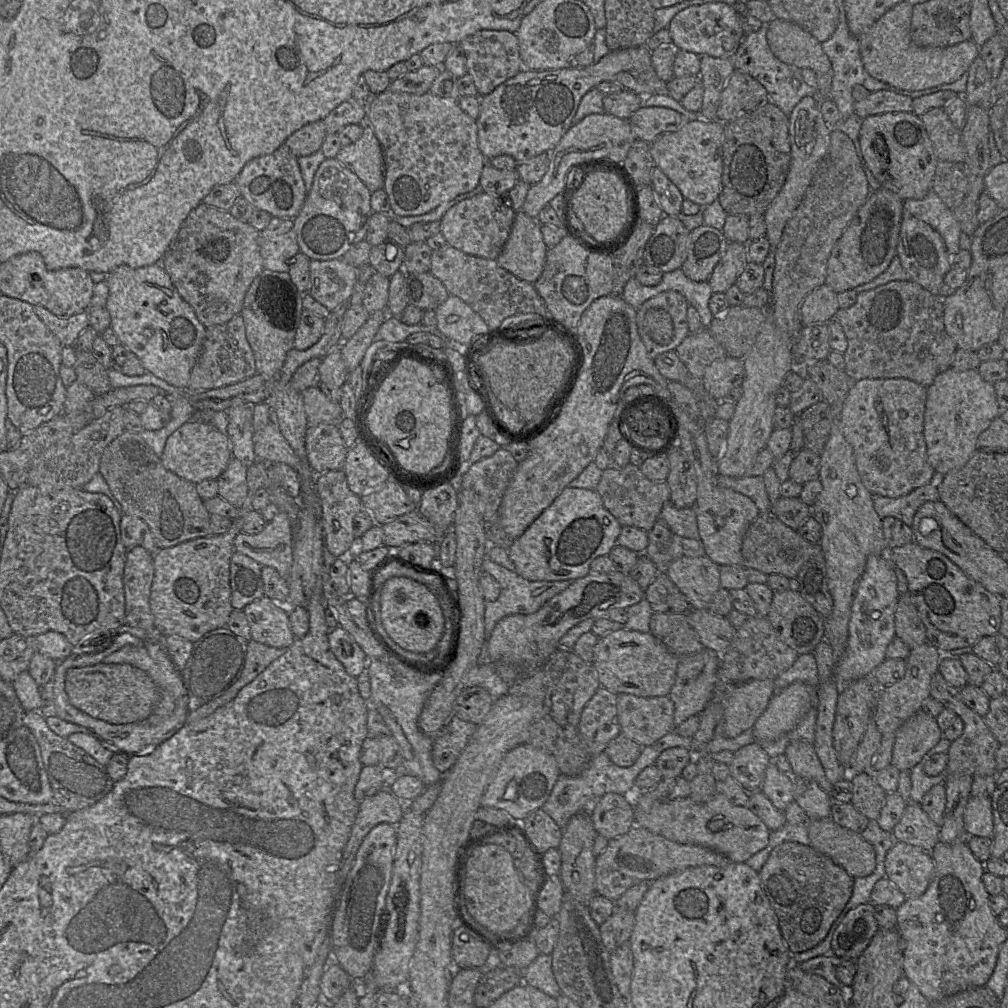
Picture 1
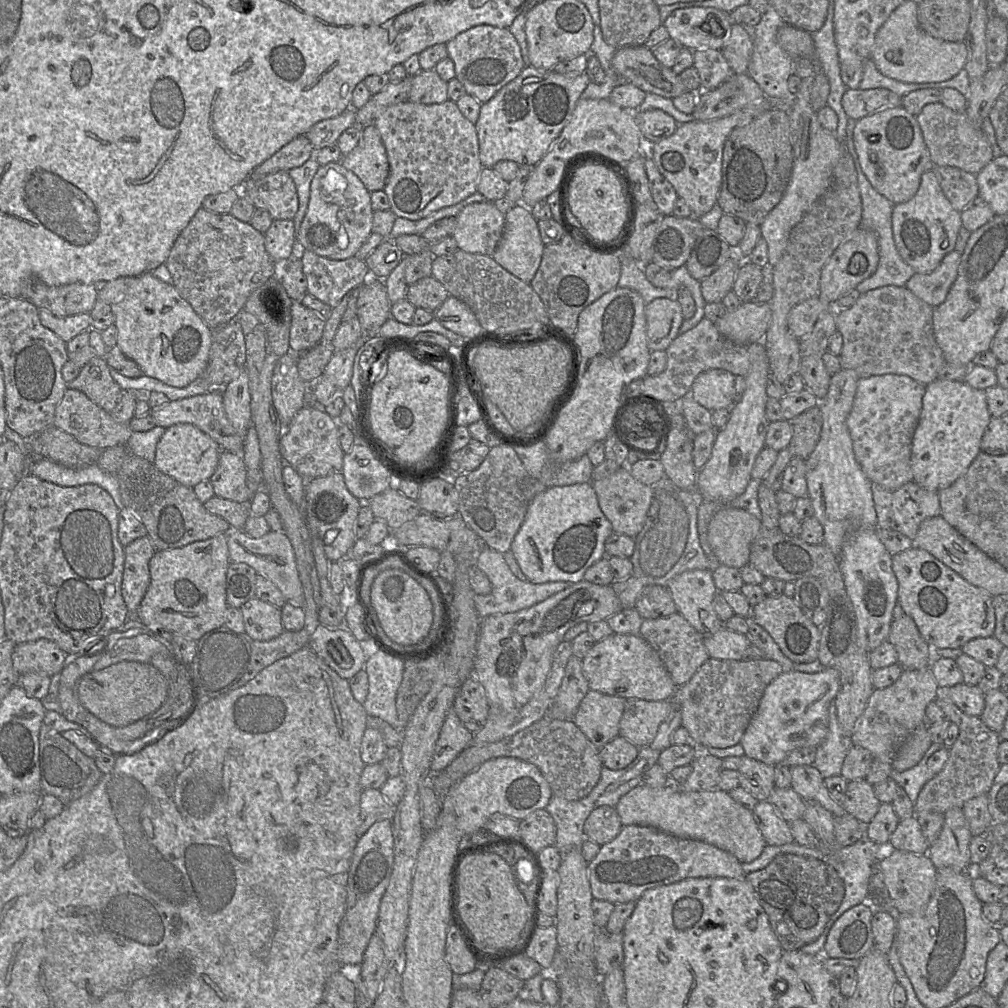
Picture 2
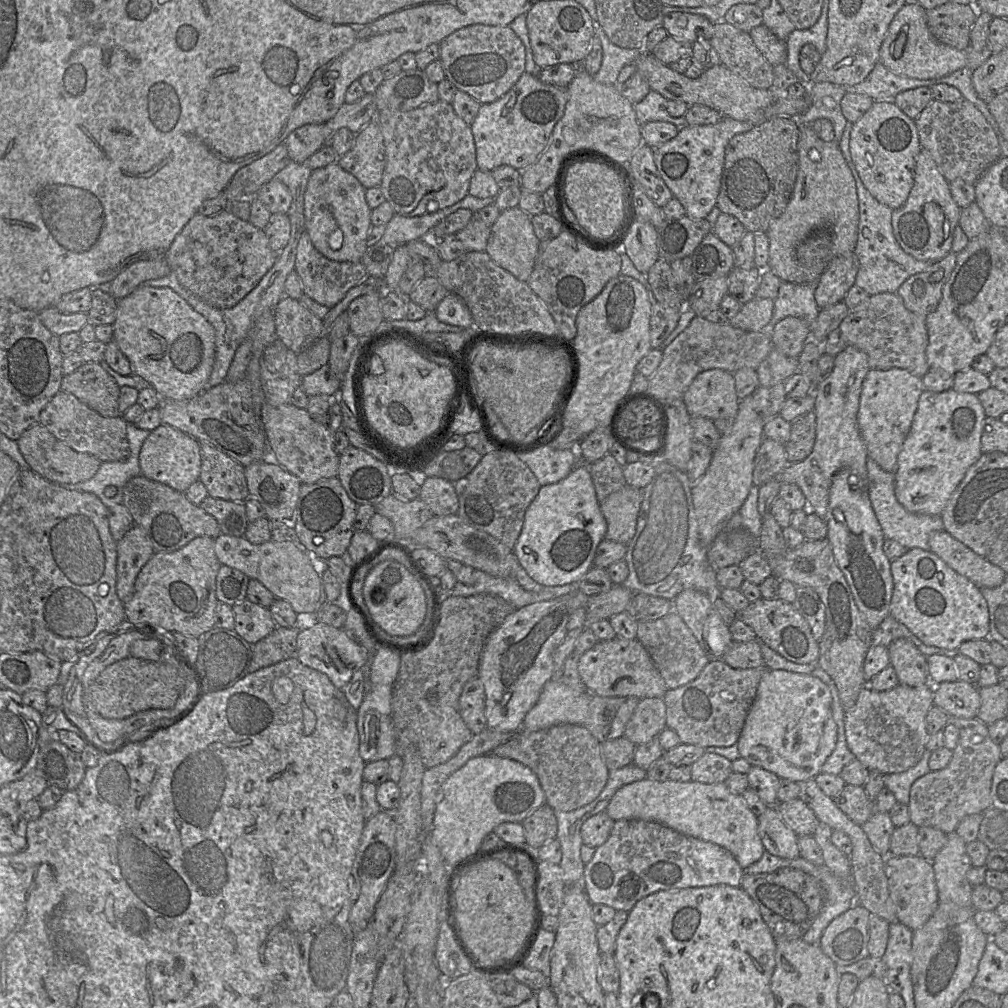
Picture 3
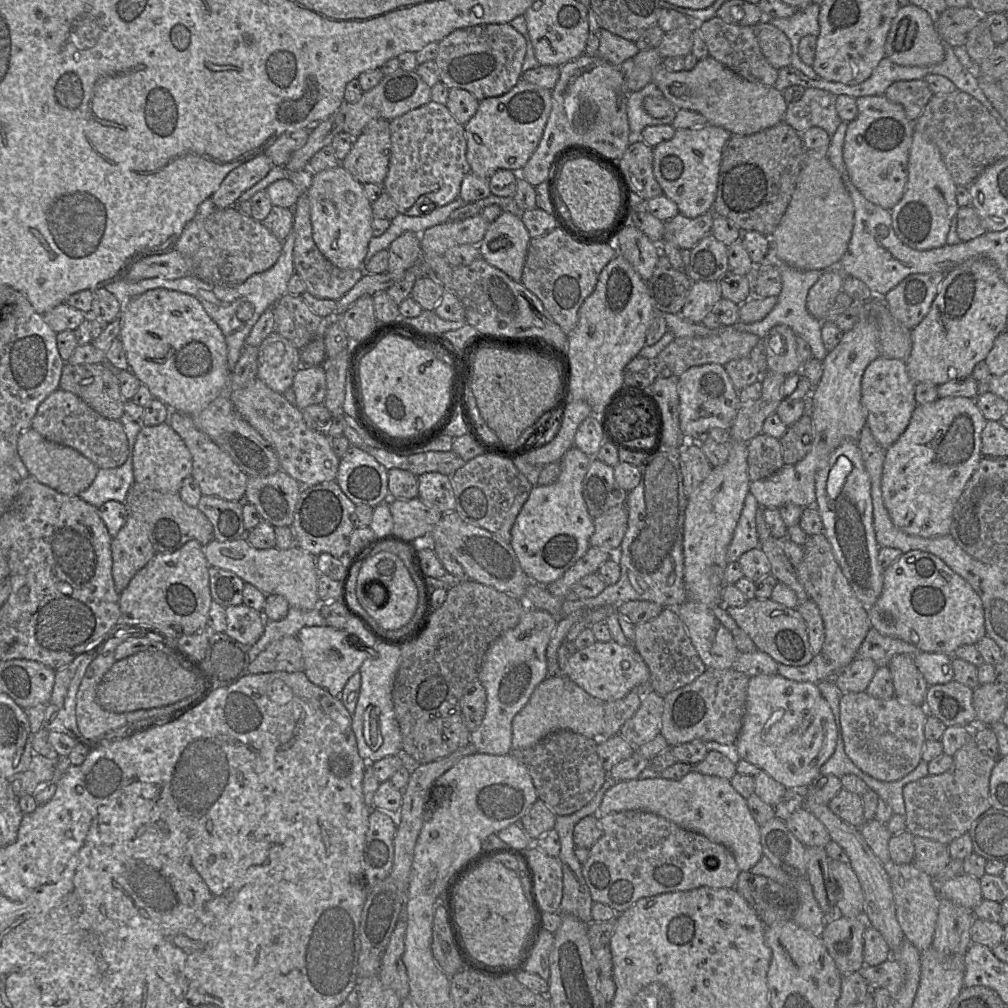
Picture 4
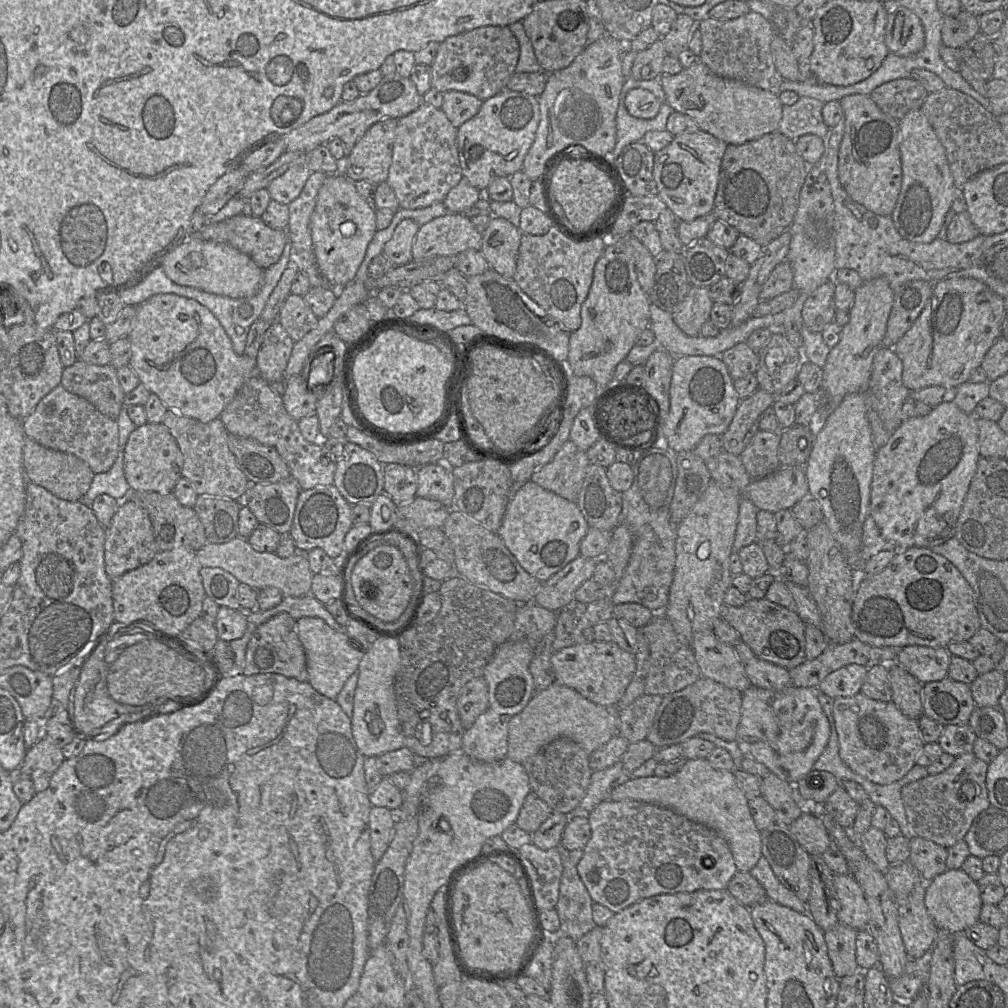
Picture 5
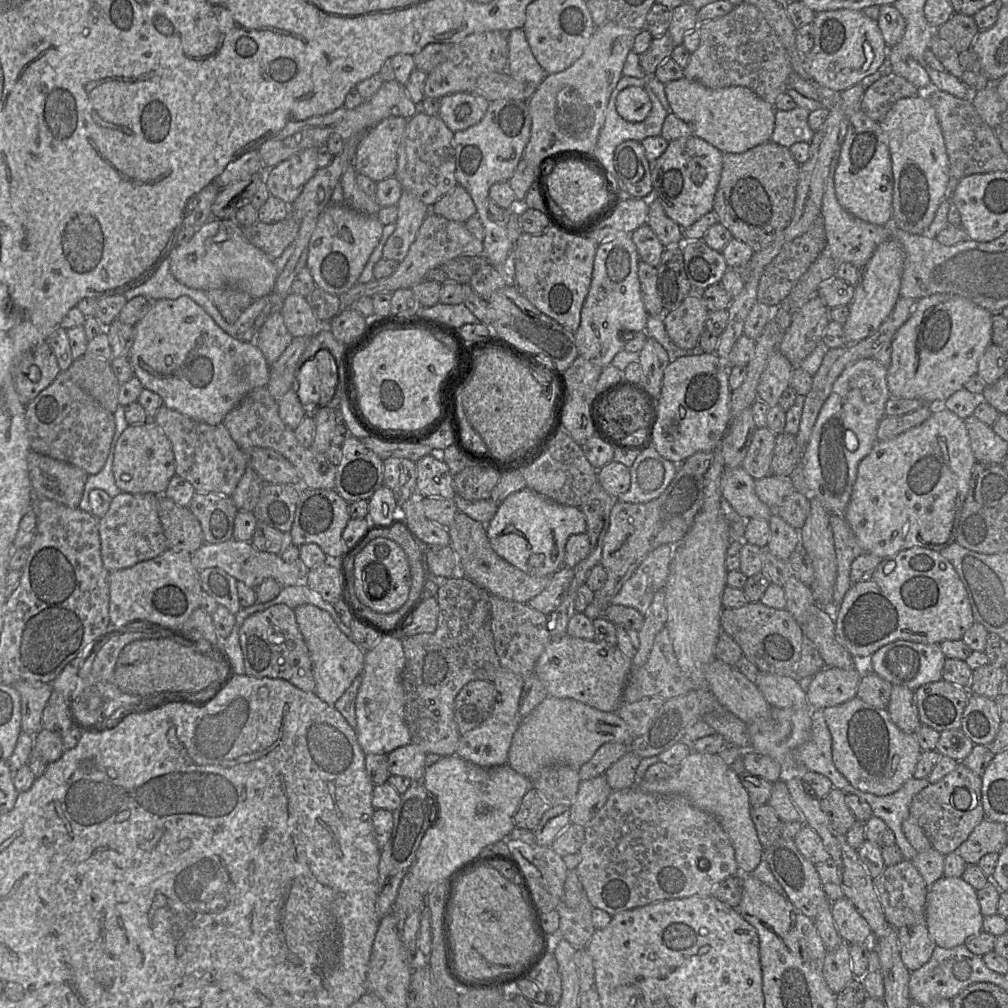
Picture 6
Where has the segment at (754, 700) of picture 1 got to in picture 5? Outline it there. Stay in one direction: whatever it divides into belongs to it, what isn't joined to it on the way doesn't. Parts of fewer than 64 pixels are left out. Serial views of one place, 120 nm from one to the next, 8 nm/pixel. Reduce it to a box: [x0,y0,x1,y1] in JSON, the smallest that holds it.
[646,677,742,749]

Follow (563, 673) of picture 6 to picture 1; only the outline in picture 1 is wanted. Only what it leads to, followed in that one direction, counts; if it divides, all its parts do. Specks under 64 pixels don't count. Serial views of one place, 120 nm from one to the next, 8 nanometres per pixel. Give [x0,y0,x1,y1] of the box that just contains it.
[592,628,679,697]

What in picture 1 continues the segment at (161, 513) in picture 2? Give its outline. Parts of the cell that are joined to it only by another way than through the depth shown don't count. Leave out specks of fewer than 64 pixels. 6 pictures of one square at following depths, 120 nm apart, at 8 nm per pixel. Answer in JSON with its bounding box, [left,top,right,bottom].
[99,431,231,549]

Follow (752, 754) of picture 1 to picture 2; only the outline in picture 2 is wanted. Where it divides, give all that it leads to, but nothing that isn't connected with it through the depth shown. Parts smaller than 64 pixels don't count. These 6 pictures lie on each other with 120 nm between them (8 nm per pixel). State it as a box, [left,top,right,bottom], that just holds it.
[737,755,775,801]

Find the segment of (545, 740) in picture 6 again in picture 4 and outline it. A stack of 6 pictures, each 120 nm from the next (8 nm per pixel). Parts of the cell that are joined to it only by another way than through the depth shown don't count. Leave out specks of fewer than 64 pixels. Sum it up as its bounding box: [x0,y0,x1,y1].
[512,673,604,749]

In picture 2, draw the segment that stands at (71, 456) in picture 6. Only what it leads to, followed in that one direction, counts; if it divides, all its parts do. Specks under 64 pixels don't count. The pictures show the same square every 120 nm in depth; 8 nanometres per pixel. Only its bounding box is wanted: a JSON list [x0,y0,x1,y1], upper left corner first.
[52,388,133,450]

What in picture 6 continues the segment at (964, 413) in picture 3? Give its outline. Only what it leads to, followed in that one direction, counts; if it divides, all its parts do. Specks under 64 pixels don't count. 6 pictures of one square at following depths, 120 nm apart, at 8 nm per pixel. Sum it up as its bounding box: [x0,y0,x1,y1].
[843,406,976,559]

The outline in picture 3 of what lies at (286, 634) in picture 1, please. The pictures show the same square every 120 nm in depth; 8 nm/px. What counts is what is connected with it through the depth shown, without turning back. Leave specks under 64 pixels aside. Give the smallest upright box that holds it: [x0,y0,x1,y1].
[232,599,277,644]

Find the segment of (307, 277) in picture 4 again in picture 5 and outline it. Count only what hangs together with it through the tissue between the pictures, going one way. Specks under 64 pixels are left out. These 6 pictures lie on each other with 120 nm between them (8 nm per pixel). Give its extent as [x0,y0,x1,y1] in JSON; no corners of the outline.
[288,172,331,287]

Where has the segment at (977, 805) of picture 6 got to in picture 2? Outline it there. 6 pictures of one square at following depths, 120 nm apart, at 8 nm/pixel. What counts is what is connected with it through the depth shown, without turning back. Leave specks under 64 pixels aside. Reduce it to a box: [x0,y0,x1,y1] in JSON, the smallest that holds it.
[914,694,1002,814]

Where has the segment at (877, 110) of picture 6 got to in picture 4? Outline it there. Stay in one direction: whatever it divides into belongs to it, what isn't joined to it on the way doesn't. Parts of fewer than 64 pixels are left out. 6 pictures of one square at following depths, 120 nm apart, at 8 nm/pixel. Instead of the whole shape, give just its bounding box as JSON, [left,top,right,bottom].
[884,80,933,123]

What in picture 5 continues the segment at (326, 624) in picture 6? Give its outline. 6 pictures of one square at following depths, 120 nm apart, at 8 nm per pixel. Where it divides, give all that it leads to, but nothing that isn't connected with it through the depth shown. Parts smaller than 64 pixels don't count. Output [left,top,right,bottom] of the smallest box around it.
[296,616,365,699]

